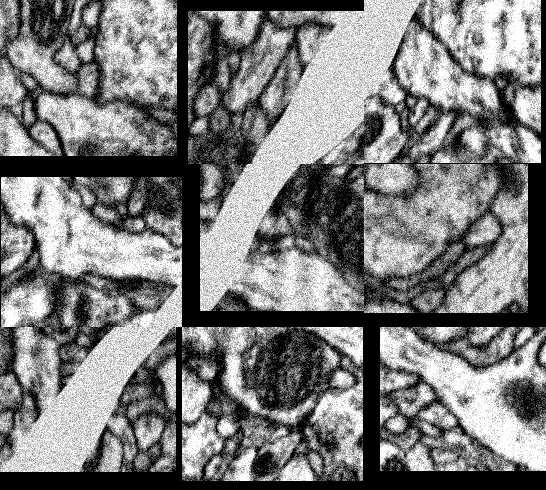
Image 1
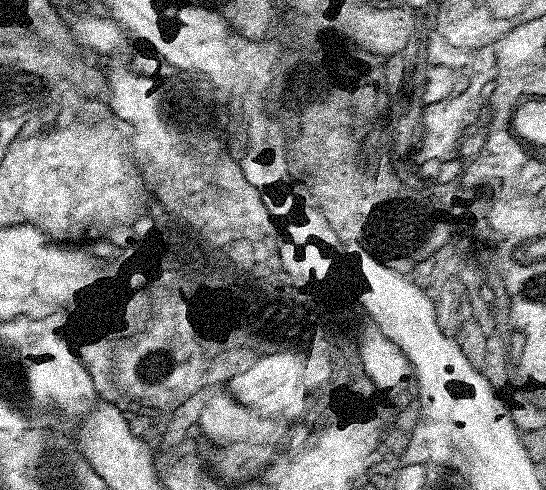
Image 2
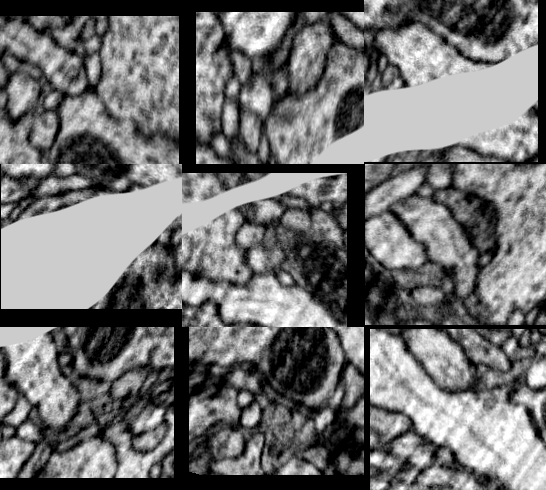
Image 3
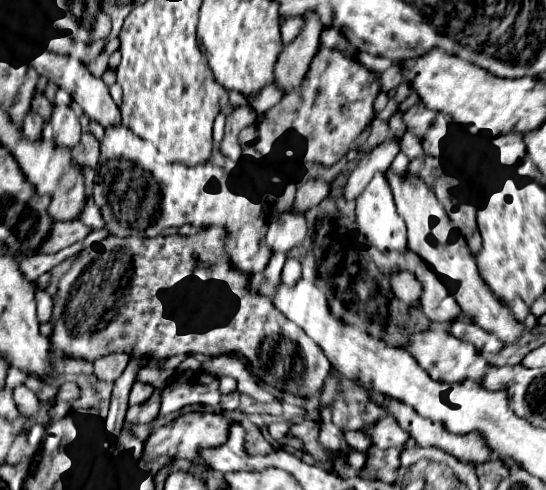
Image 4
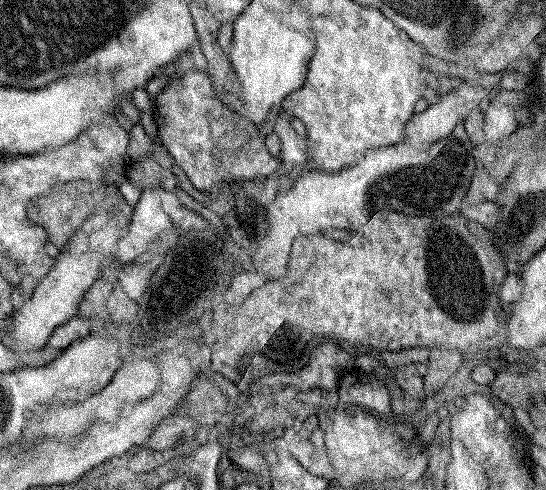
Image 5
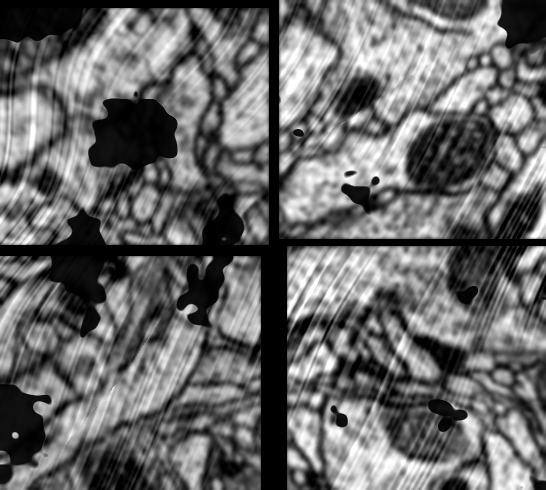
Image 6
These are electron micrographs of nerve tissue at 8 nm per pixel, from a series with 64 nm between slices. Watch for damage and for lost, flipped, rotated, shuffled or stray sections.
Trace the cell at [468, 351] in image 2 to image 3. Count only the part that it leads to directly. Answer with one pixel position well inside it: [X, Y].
[409, 448]

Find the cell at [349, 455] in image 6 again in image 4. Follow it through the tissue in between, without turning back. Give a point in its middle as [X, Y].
[181, 438]

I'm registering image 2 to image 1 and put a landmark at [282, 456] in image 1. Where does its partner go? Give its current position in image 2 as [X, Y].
[482, 209]

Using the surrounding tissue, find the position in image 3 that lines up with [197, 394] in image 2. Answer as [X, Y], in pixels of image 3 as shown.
[383, 191]

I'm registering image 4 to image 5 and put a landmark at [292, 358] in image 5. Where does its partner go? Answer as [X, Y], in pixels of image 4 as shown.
[269, 372]

